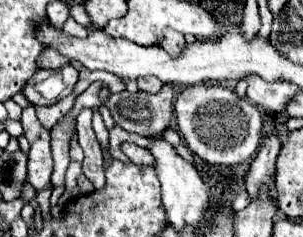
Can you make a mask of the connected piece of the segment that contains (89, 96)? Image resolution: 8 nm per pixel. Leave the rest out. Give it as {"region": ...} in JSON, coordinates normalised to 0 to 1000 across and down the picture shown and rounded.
{"region":[[[330,342],[304,350],[261,409],[254,409],[241,460],[234,460],[218,489],[254,498],[254,485],[261,485],[267,468],[267,451],[281,451],[281,443],[297,460],[340,443],[340,426],[327,414],[333,359],[337,350]]]}

